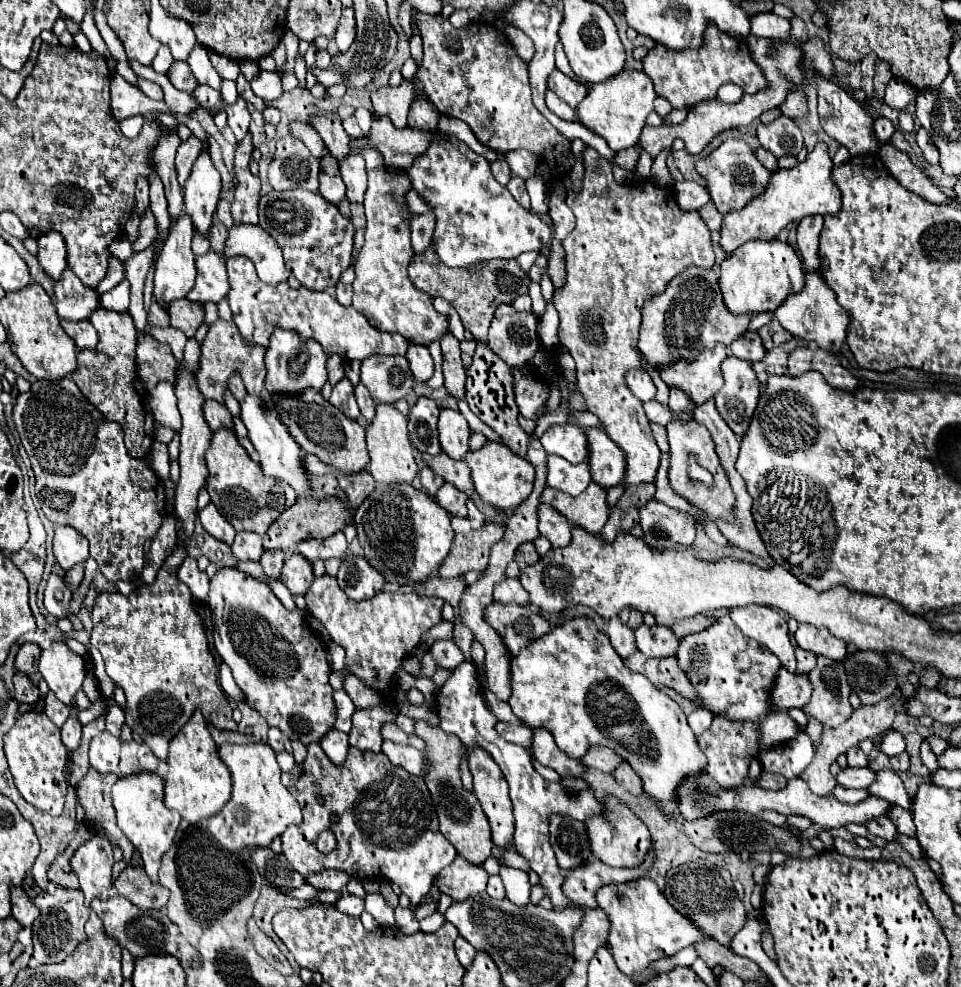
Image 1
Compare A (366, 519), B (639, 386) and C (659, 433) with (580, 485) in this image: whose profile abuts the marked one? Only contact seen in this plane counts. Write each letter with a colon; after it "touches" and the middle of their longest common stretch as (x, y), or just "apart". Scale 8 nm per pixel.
A: apart
B: apart
C: apart

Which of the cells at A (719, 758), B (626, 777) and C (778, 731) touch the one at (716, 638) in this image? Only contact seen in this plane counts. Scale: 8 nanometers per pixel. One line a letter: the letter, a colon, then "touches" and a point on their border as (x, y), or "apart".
A: touches (734, 719)
B: apart
C: touches (766, 715)

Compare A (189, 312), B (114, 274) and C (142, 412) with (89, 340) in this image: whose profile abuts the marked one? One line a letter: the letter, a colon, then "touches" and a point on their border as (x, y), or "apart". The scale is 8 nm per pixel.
A: apart
B: apart
C: touches (97, 336)

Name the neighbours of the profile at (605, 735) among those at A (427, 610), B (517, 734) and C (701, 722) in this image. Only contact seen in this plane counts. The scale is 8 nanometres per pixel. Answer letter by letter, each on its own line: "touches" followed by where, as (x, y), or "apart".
A: apart
B: touches (529, 725)
C: touches (690, 727)

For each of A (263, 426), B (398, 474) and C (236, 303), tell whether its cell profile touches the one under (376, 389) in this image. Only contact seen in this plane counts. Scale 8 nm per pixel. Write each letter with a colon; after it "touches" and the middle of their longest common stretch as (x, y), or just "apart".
A: apart
B: touches (386, 403)
C: touches (382, 354)

